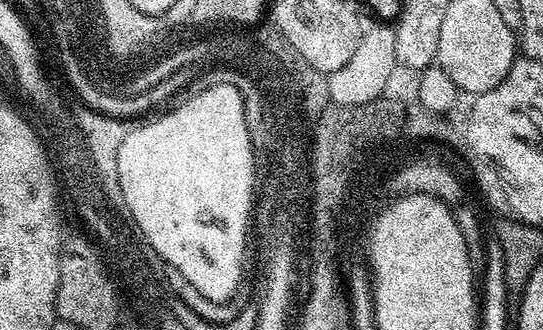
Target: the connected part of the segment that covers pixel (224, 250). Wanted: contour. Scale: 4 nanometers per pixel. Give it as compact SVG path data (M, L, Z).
M228 84L210 86L208 90L204 90L194 97L187 97L184 102L185 104L178 105L173 112L168 112L165 116L158 117L157 120L155 120L155 118L149 119L146 126L143 126L140 130L135 130L135 132L126 138L125 142L122 144L122 150L119 150L118 152L118 182L122 186L122 194L126 198L126 206L130 206L130 214L134 214L134 222L138 222L142 234L146 239L148 239L150 246L154 246L154 250L158 255L160 255L161 259L164 260L165 265L167 265L169 269L174 270L174 272L176 268L177 274L181 276L180 280L183 281L183 283L190 285L198 294L202 294L205 298L212 299L214 303L222 304L233 299L232 295L234 295L240 288L240 275L244 272L244 268L240 263L244 260L244 247L248 244L248 215L251 217L254 212L254 198L252 202L252 191L256 188L256 192L258 188L258 182L256 186L256 160L258 161L258 153L253 147L251 135L248 133L247 120L244 117L243 95L240 94L234 86Z

